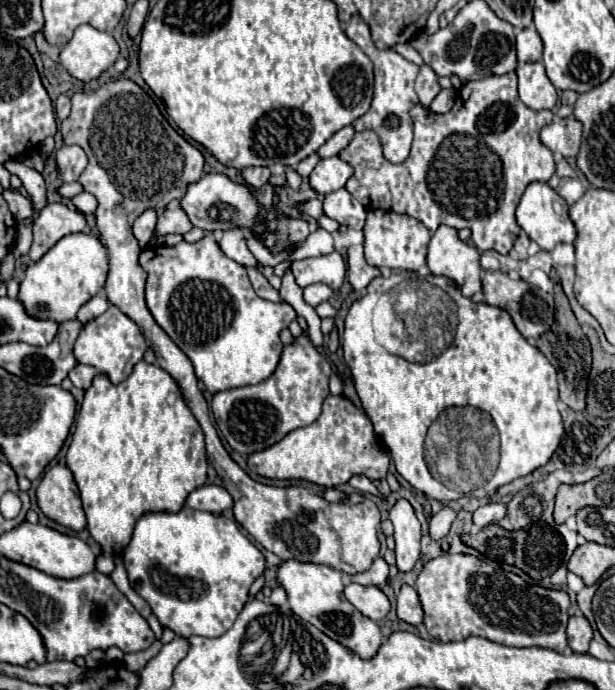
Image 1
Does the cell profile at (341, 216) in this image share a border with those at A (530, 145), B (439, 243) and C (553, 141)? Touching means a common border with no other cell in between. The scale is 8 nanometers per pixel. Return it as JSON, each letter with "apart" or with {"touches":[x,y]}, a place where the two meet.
{"A":{"touches":[355,198]},"B":"apart","C":"apart"}

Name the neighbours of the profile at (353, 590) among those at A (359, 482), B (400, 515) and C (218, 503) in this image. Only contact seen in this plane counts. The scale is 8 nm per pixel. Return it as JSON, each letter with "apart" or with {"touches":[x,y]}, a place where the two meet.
{"A":"apart","B":"apart","C":"apart"}

